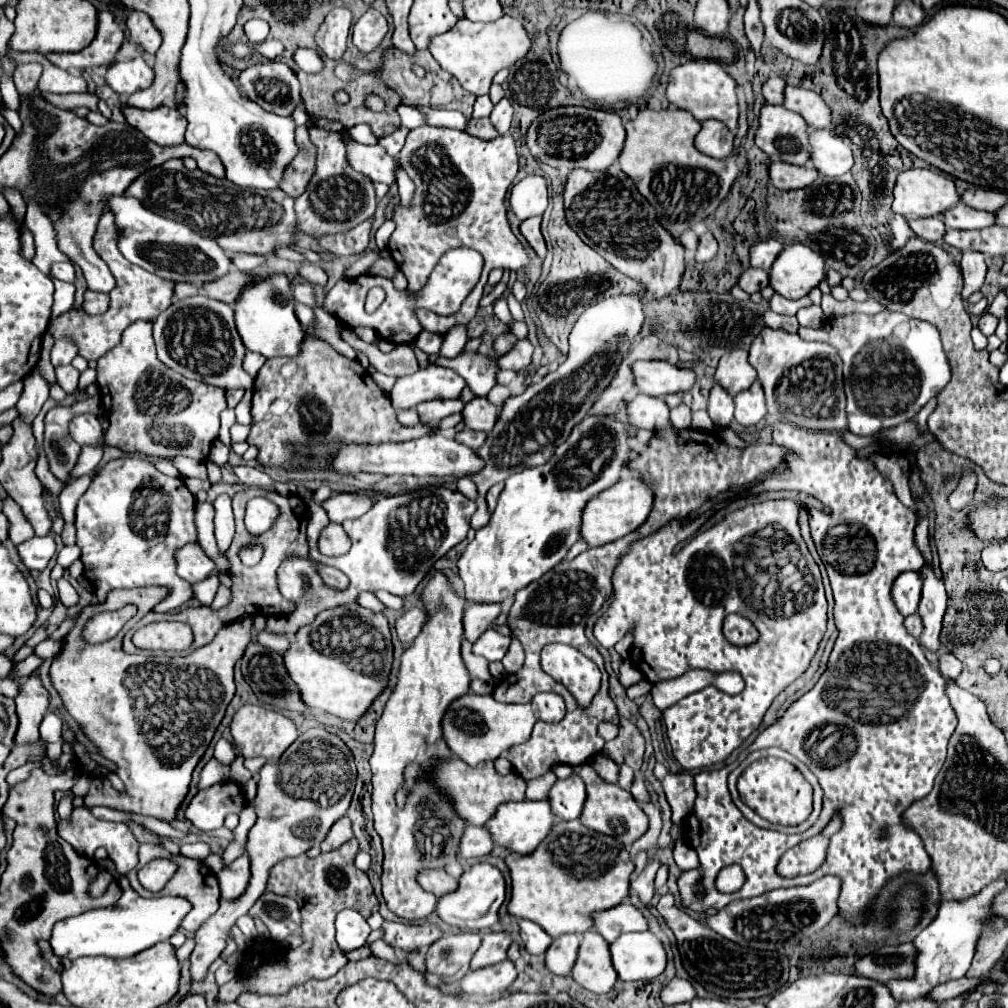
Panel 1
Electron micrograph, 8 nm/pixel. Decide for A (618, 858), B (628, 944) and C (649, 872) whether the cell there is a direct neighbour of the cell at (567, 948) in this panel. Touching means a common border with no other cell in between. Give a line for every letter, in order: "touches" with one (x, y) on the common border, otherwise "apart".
A: touches (567, 933)
B: apart
C: apart

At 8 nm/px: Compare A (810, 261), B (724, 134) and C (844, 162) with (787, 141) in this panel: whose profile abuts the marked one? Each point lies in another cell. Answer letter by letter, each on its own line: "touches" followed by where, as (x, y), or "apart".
A: apart
B: apart
C: touches (809, 145)

